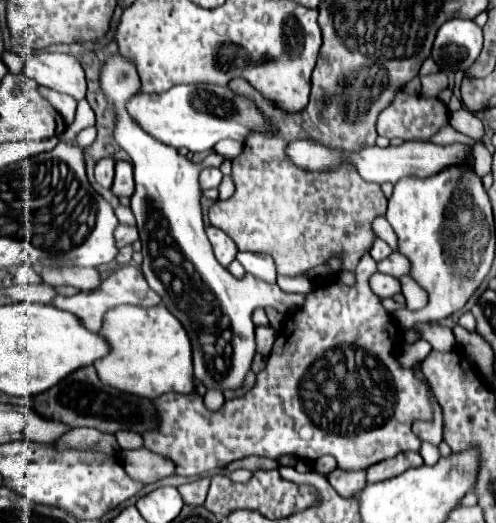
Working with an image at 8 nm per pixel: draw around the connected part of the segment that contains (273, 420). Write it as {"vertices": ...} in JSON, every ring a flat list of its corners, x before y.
{"vertices":[[364,254,364,258,360,260,358,268,356,268,356,284,354,286,342,286,342,284,332,284,332,286,326,286,326,288,318,288,314,292,308,294,304,306,294,312,284,328,278,332,278,338,276,338,276,344,270,352,270,358,268,358,268,364,266,368,256,376,256,386,246,392,242,398,234,398,234,400,228,400,222,410,218,412,210,412,204,408,202,404,202,398,192,392,192,394,164,394,160,398,156,398,156,406,160,410,160,416,162,416,162,424,158,430,154,432,146,432,144,434,144,446,160,456,166,456,170,460,176,462,176,474,180,476,204,476,204,474,210,474,210,472,216,472,216,468,222,468,224,464,232,462,232,460,240,460,240,458,246,458,246,456,264,456,264,458,272,458,272,460,278,460,280,456,288,454,288,456,296,456,296,458,302,458,302,460,318,460,320,456,334,456,336,462,338,462,338,468,342,470,366,470,368,466,376,464,376,462,382,462,386,458,392,458,396,456,398,452,418,452,420,446,422,446,422,440,414,434,412,426,416,420,434,420,434,408,432,408,432,390,428,388,426,382,422,382,412,368,404,368,398,358,396,358,396,344,400,342,400,332,398,332,398,326,394,324,392,316,384,310,382,306,382,300,372,292,368,280,370,276,376,272,376,262,372,260,370,254]]}

